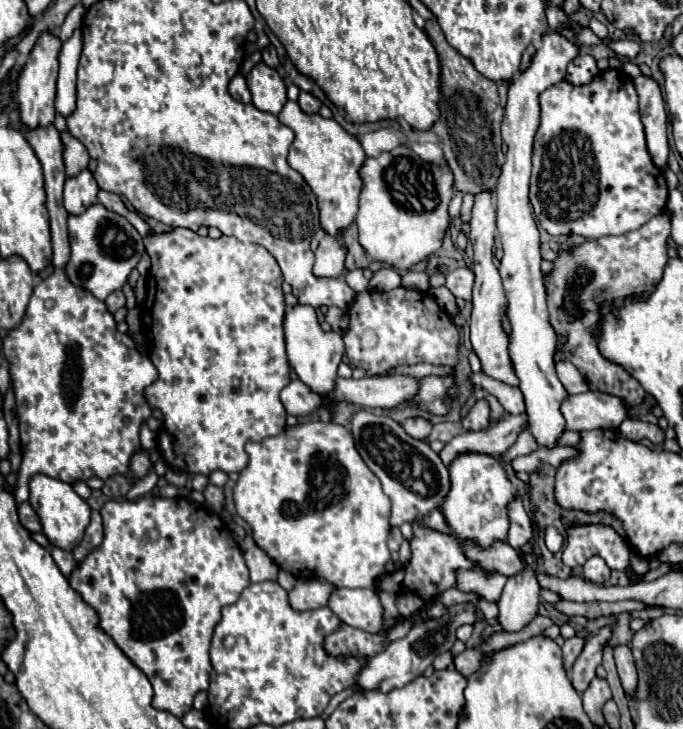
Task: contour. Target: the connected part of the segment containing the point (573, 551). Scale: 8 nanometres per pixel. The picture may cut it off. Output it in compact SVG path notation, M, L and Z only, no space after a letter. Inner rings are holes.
M572 524L566 528L562 562L570 568L582 566L590 556L602 556L610 570L626 570L630 566L628 542L604 524Z

